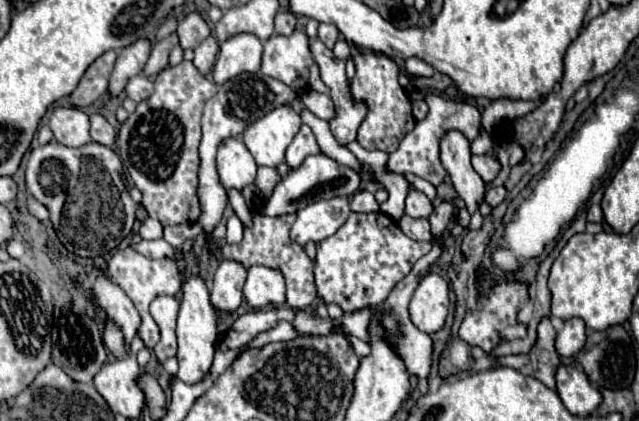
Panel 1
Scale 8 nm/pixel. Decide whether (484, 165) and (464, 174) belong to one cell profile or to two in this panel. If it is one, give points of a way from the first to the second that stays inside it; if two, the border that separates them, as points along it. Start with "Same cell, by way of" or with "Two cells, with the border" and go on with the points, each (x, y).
Two cells, with the border (472, 156), (471, 164), (473, 165), (475, 172), (477, 172), (477, 174), (479, 174), (479, 176), (483, 179), (483, 182), (486, 183)

